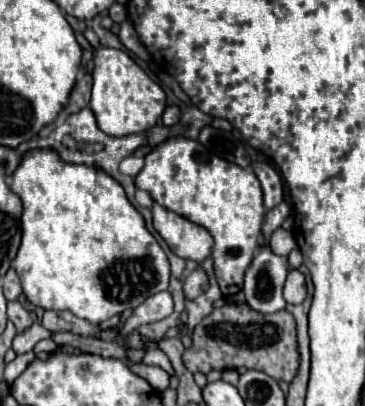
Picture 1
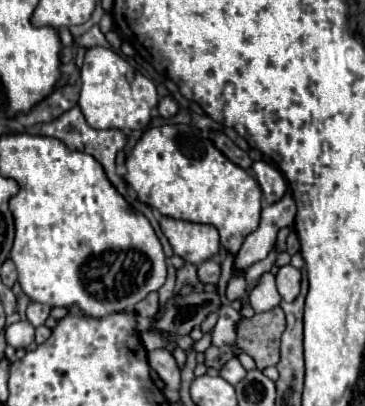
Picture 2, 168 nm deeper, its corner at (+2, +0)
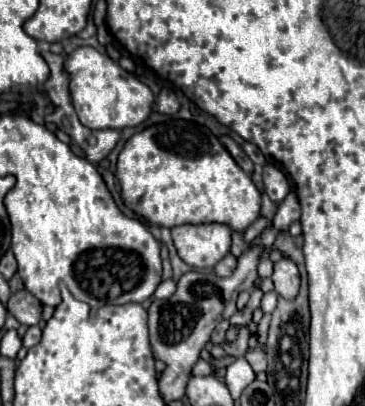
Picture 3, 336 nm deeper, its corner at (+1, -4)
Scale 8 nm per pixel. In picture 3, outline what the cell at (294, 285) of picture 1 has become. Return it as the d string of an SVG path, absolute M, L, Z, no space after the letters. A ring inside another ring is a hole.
M283 257L275 263L273 267L273 275L271 275L273 283L275 283L275 291L285 297L285 299L293 299L299 291L299 271L297 271L297 265Z

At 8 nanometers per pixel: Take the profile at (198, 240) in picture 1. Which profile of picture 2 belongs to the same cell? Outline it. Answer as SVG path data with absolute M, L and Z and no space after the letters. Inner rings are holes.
M162 217L160 229L170 241L174 253L188 263L200 265L202 261L214 257L220 251L220 237L212 225Z

